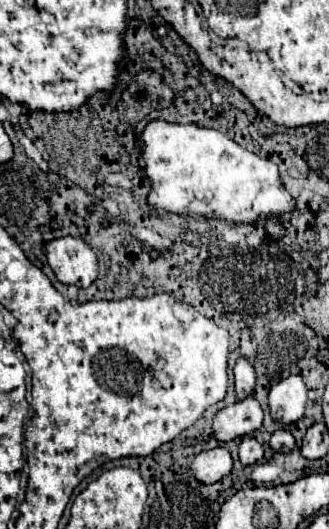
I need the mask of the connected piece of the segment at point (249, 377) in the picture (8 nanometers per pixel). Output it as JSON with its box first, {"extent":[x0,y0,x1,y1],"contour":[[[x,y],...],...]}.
{"extent":[234,357,256,401],"contour":[[[244,357],[236,361],[234,365],[234,385],[236,385],[236,401],[246,399],[256,383],[256,373],[250,361],[246,361]]]}

